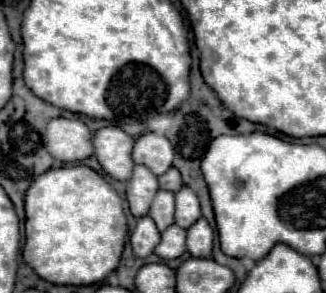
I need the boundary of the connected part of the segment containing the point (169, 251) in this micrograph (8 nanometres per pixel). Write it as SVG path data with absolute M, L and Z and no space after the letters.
M170 225L162 233L162 239L154 249L154 253L162 259L176 259L184 251L186 251L186 229L178 227L178 225Z

